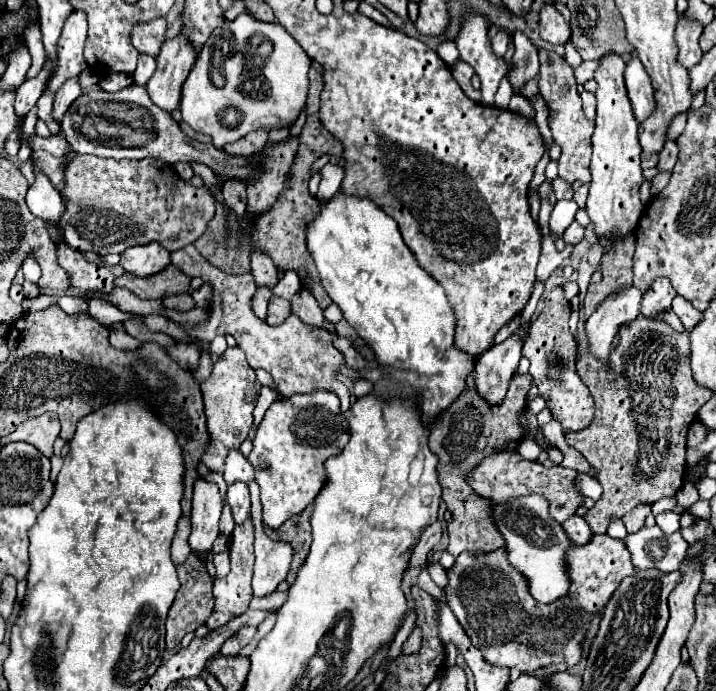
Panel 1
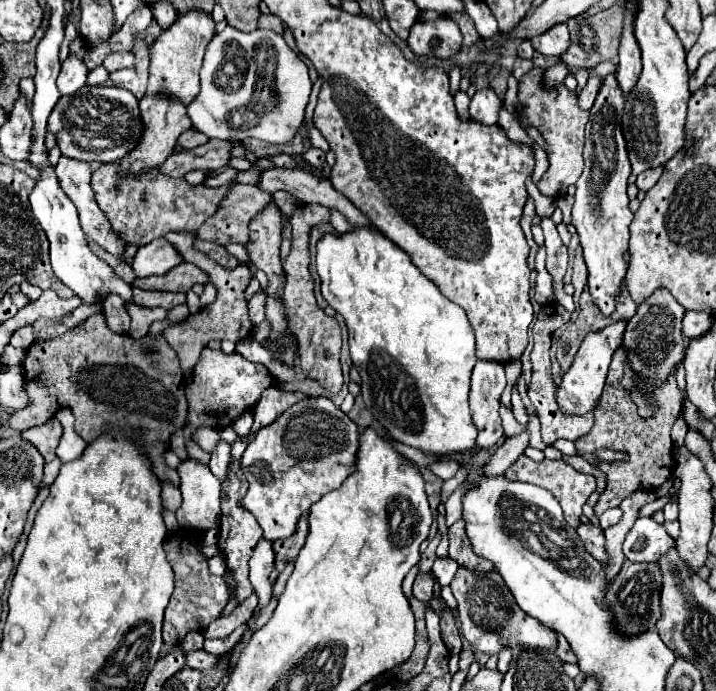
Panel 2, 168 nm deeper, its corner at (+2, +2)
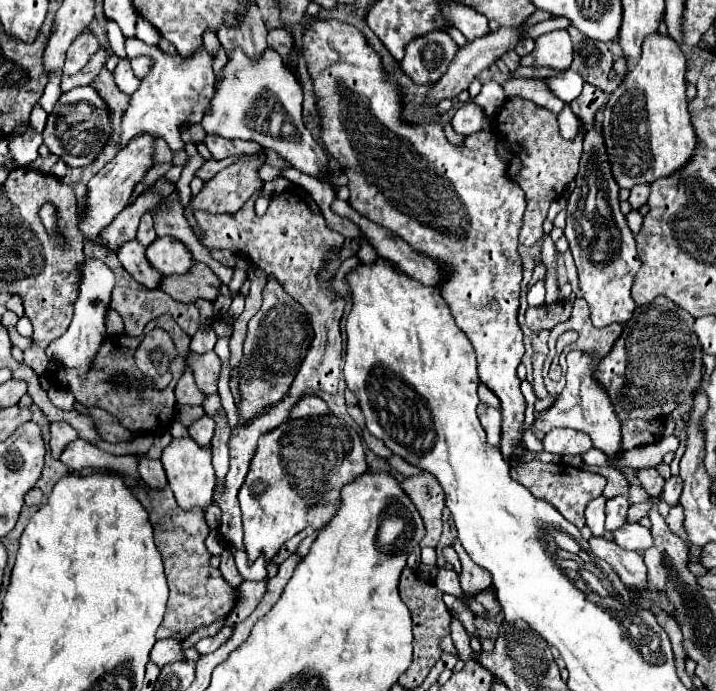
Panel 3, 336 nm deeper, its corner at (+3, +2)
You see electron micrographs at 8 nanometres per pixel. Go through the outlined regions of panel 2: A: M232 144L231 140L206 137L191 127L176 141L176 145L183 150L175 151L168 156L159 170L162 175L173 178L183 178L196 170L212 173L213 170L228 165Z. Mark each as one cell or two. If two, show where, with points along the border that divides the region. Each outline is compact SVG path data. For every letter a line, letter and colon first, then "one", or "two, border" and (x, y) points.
A: two, border (209, 138), (206, 142), (194, 148), (185, 148), (183, 150)

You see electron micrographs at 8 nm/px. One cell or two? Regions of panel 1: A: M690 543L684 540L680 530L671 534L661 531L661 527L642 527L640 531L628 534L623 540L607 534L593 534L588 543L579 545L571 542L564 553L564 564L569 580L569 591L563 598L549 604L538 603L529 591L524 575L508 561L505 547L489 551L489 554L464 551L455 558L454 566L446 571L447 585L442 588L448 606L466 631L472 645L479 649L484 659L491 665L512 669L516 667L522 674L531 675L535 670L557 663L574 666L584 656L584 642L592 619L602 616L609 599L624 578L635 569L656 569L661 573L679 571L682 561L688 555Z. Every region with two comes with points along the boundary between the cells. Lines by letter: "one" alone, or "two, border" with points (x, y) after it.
A: two, border (623, 540), (622, 542), (630, 551), (631, 562), (635, 568)

